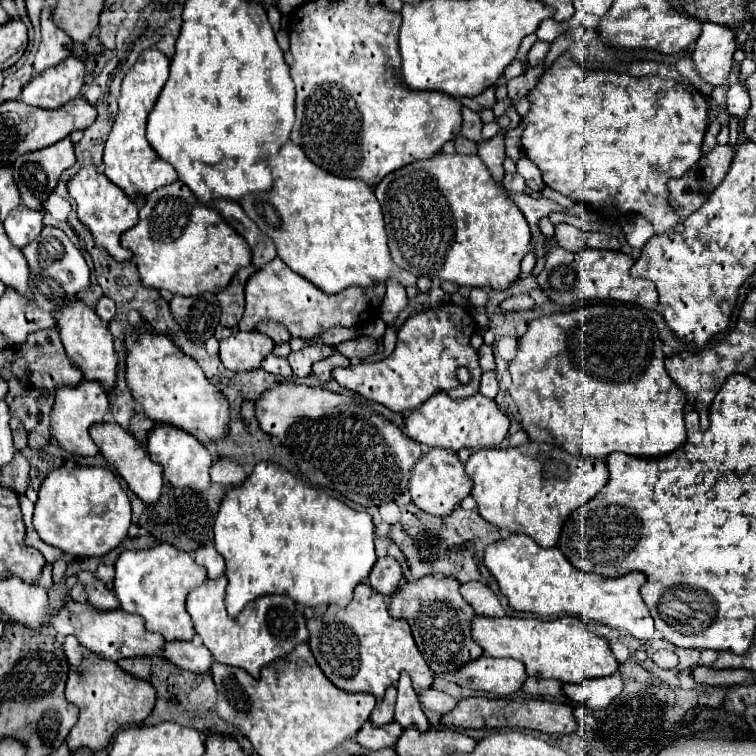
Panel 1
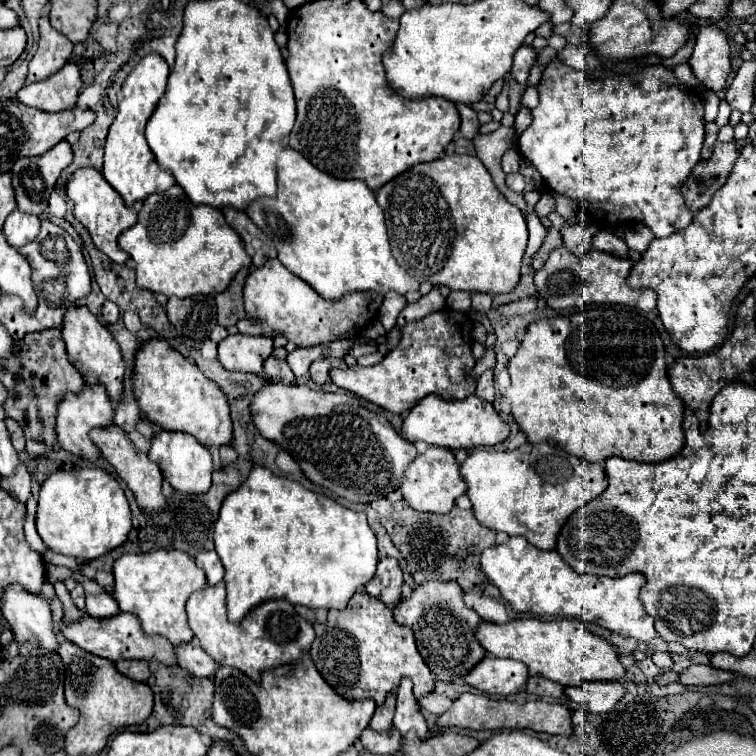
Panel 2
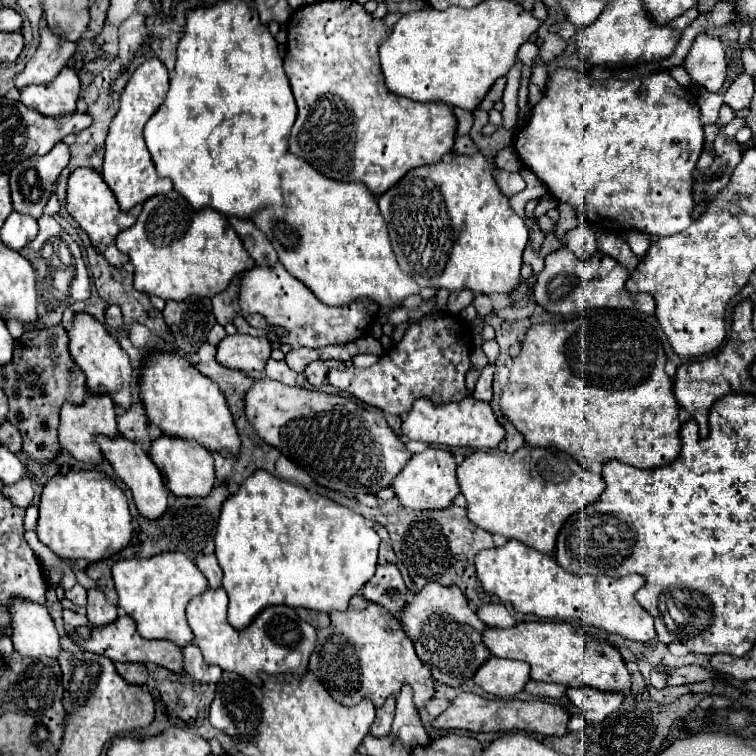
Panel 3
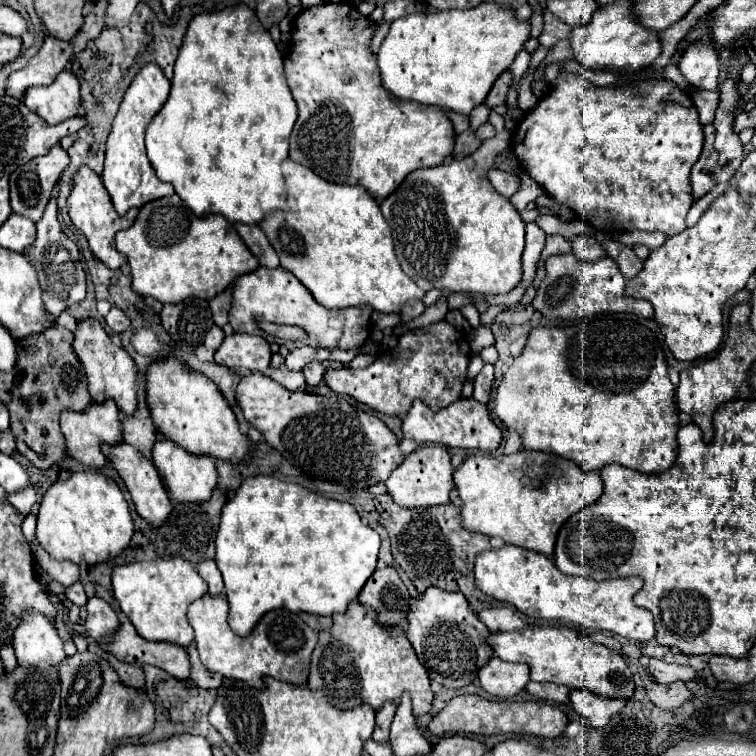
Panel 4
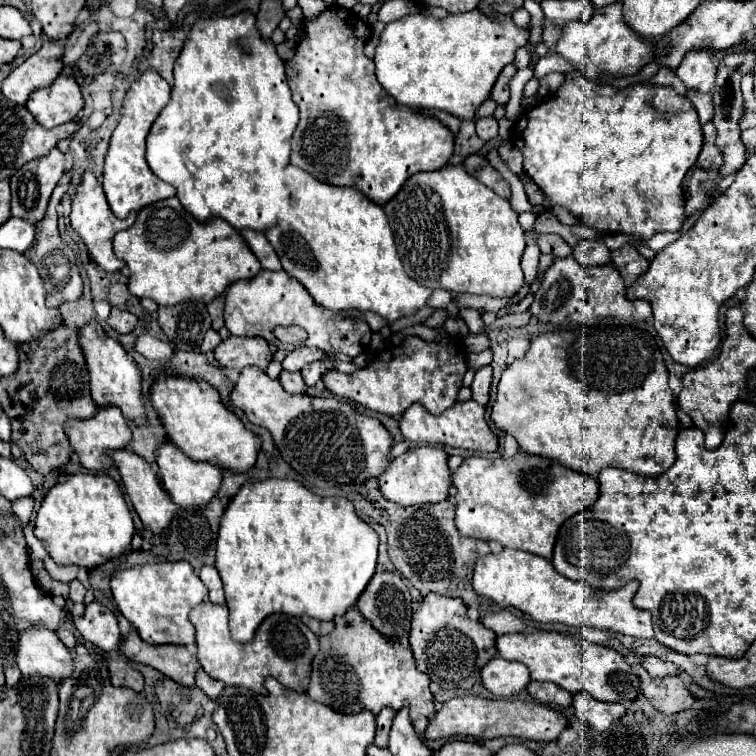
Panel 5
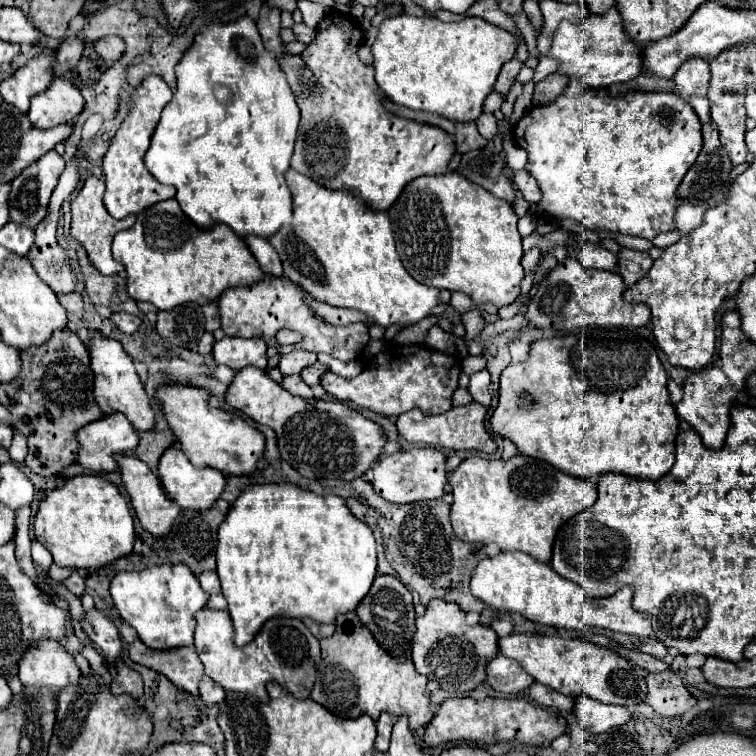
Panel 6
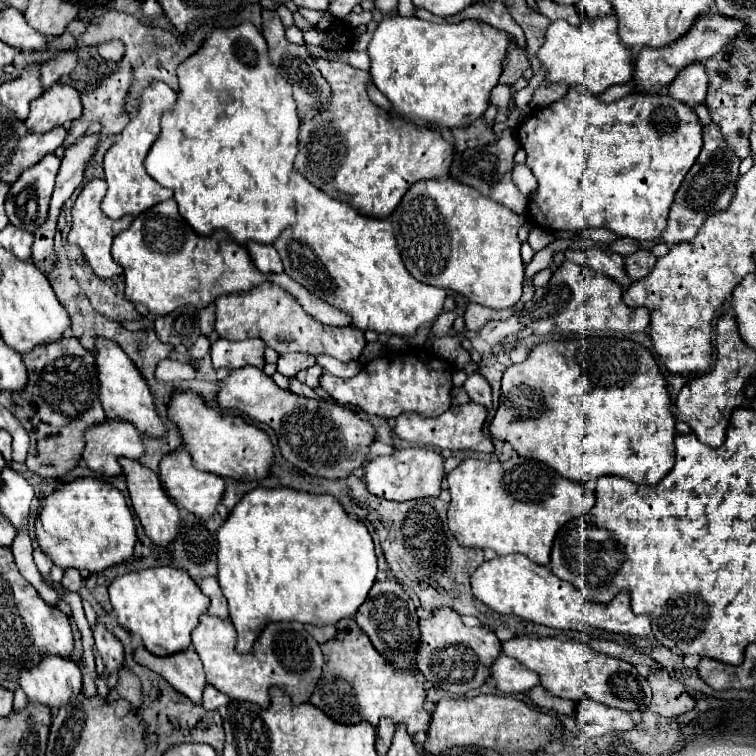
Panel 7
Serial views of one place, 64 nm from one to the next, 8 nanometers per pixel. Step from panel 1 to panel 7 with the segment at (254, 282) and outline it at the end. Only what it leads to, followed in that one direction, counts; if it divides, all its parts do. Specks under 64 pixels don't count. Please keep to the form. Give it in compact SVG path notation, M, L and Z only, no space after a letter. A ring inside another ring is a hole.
M264 282L248 292L224 294L216 300L216 330L220 338L226 340L246 340L246 338L260 338L266 342L268 348L274 348L278 354L284 352L306 352L306 354L328 354L340 362L356 360L366 346L364 332L360 328L344 326L334 328L314 320L306 314L300 302L282 290L278 284ZM278 336L286 336L288 342L278 342Z

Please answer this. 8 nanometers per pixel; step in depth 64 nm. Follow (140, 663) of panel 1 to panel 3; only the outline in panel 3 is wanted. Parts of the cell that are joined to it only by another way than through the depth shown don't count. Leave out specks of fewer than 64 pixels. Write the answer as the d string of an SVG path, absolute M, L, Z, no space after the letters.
M116 662L118 674L130 684L146 684L146 666L134 662Z

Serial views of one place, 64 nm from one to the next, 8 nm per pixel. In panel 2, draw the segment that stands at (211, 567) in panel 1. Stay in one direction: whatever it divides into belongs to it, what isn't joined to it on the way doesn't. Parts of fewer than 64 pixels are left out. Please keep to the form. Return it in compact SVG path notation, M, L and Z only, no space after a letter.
M214 550L200 552L196 556L196 564L206 572L208 584L222 582L222 578L224 578L224 566L222 566L222 562L220 562L220 558L218 558L218 554Z

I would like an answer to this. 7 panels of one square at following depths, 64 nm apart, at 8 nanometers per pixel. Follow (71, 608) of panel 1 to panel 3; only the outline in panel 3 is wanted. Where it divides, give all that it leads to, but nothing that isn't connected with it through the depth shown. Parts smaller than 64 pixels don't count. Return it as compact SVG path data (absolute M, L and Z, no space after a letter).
M118 616L112 624L106 624L100 628L90 628L90 638L82 638L80 634L74 634L74 636L70 636L70 640L88 652L110 658L112 662L142 662L142 664L154 662L172 672L182 672L182 650L176 644L172 644L170 640L142 638L136 630L136 622L130 616Z

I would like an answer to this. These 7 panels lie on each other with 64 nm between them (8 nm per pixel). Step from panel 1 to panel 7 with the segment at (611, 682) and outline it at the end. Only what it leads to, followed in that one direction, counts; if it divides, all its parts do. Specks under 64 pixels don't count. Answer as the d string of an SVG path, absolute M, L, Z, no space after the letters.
M580 700L576 708L576 718L588 738L604 736L608 732L626 732L634 724L630 712L610 708L594 700Z

